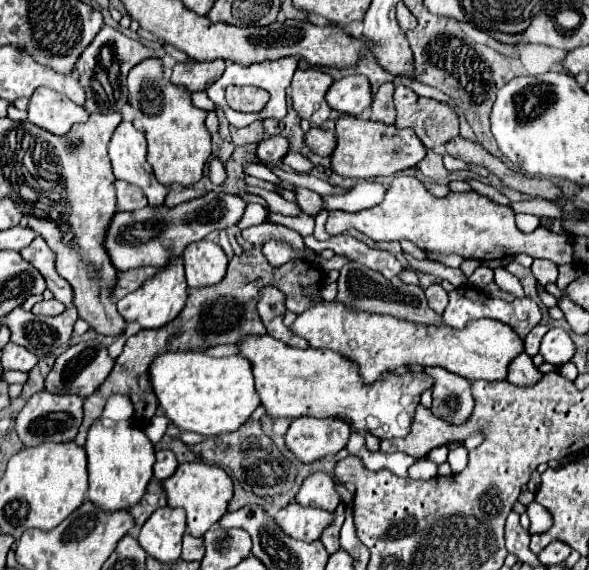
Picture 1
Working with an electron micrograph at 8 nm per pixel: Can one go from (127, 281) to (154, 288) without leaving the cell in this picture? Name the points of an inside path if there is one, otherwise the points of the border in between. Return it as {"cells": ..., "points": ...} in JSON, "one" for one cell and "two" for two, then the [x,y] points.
{"cells":"two","points":[[117,301],[138,290],[146,280],[153,278],[153,275],[158,274],[164,268]]}

